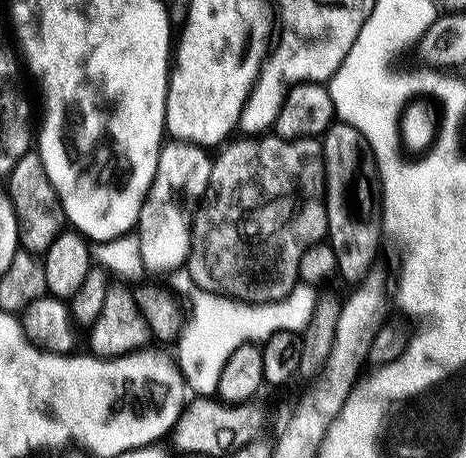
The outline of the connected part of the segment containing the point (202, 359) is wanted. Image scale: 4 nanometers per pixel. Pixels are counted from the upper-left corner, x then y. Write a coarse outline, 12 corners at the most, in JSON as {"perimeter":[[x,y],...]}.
{"perimeter":[[192,293],[175,361],[186,387],[216,395],[235,348],[305,330],[318,295],[279,302]]}

